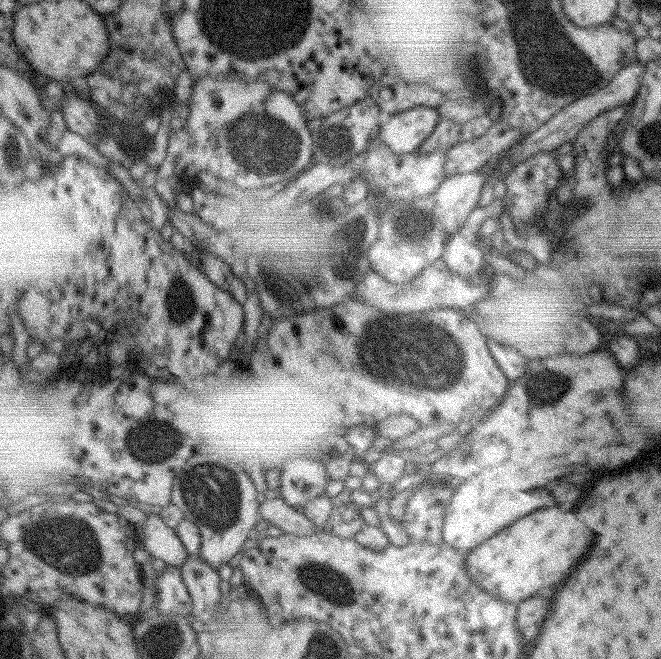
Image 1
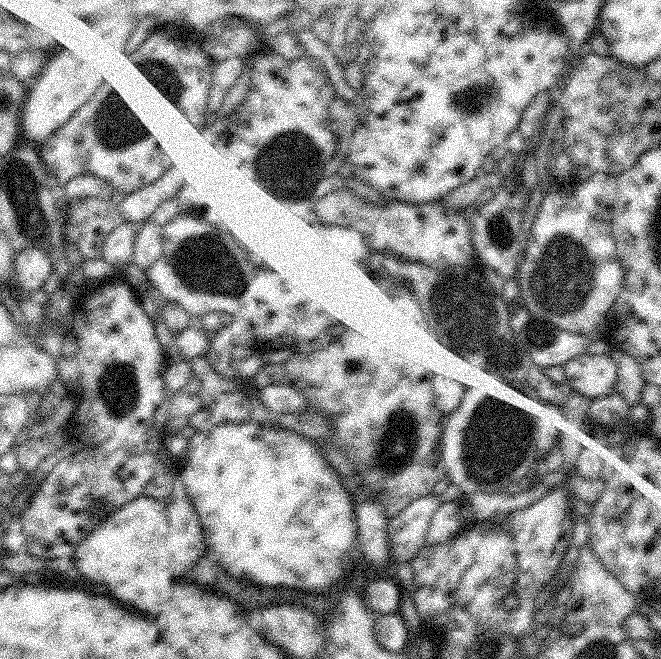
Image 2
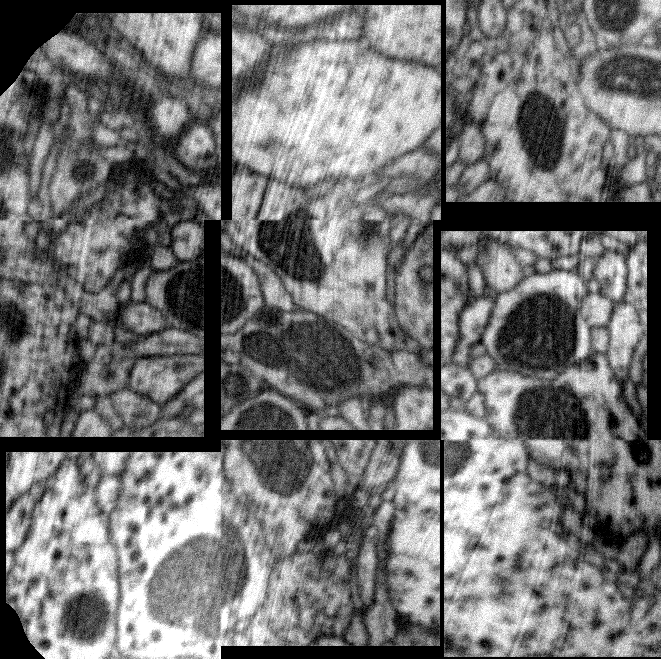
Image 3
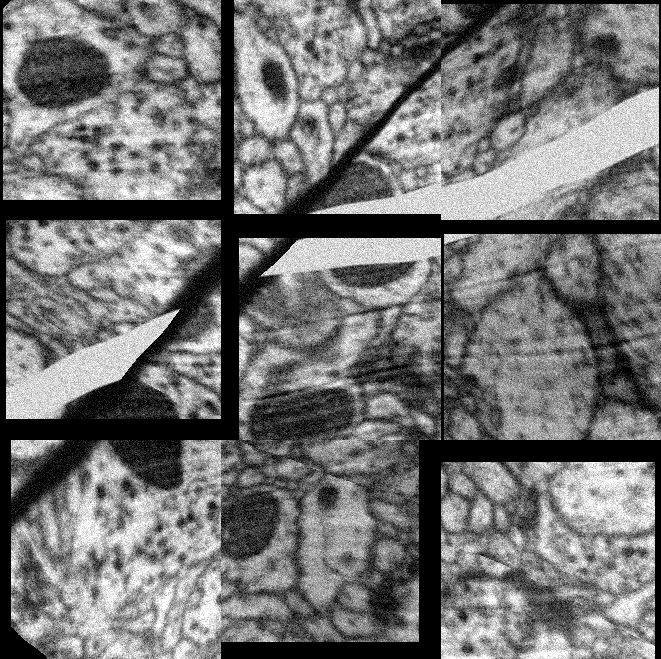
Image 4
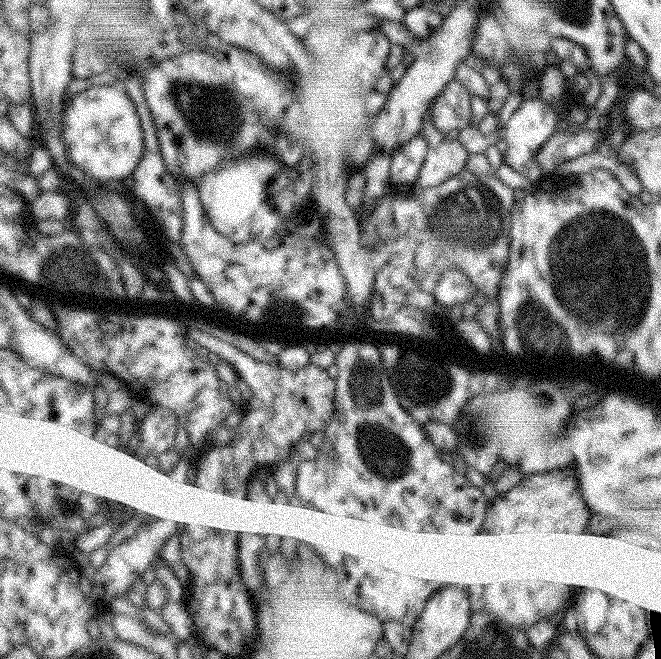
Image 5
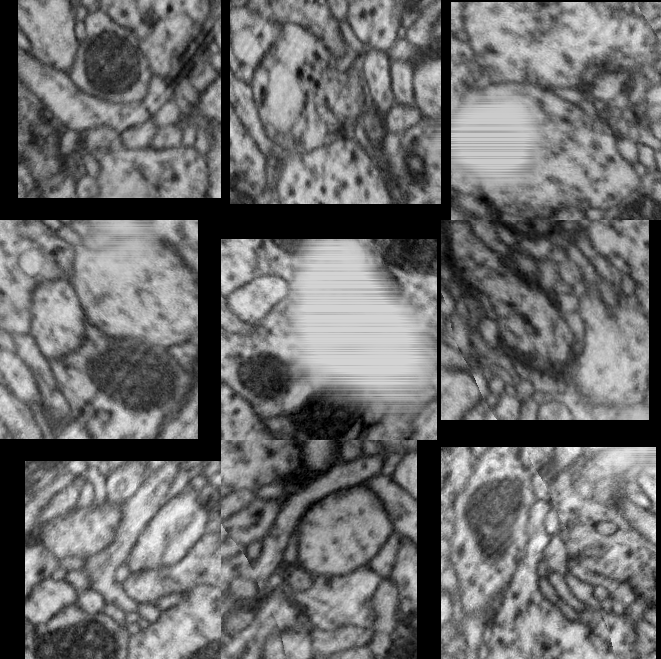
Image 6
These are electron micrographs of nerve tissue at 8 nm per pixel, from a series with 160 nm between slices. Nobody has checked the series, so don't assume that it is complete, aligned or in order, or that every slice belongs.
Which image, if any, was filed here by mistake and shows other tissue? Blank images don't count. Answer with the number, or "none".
none

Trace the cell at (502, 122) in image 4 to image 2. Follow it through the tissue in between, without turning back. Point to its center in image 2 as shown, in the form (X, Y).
(390, 632)

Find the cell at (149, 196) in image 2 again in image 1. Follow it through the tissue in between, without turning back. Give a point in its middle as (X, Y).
(161, 542)

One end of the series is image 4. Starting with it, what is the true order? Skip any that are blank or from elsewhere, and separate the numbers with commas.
4, 2, 3, 1, 6, 5

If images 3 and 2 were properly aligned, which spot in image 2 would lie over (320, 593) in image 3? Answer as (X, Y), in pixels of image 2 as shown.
(593, 115)

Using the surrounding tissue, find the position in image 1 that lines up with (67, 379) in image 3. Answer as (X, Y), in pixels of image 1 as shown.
(467, 66)

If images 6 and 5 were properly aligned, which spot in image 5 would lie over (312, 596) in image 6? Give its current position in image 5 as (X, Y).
(61, 193)

